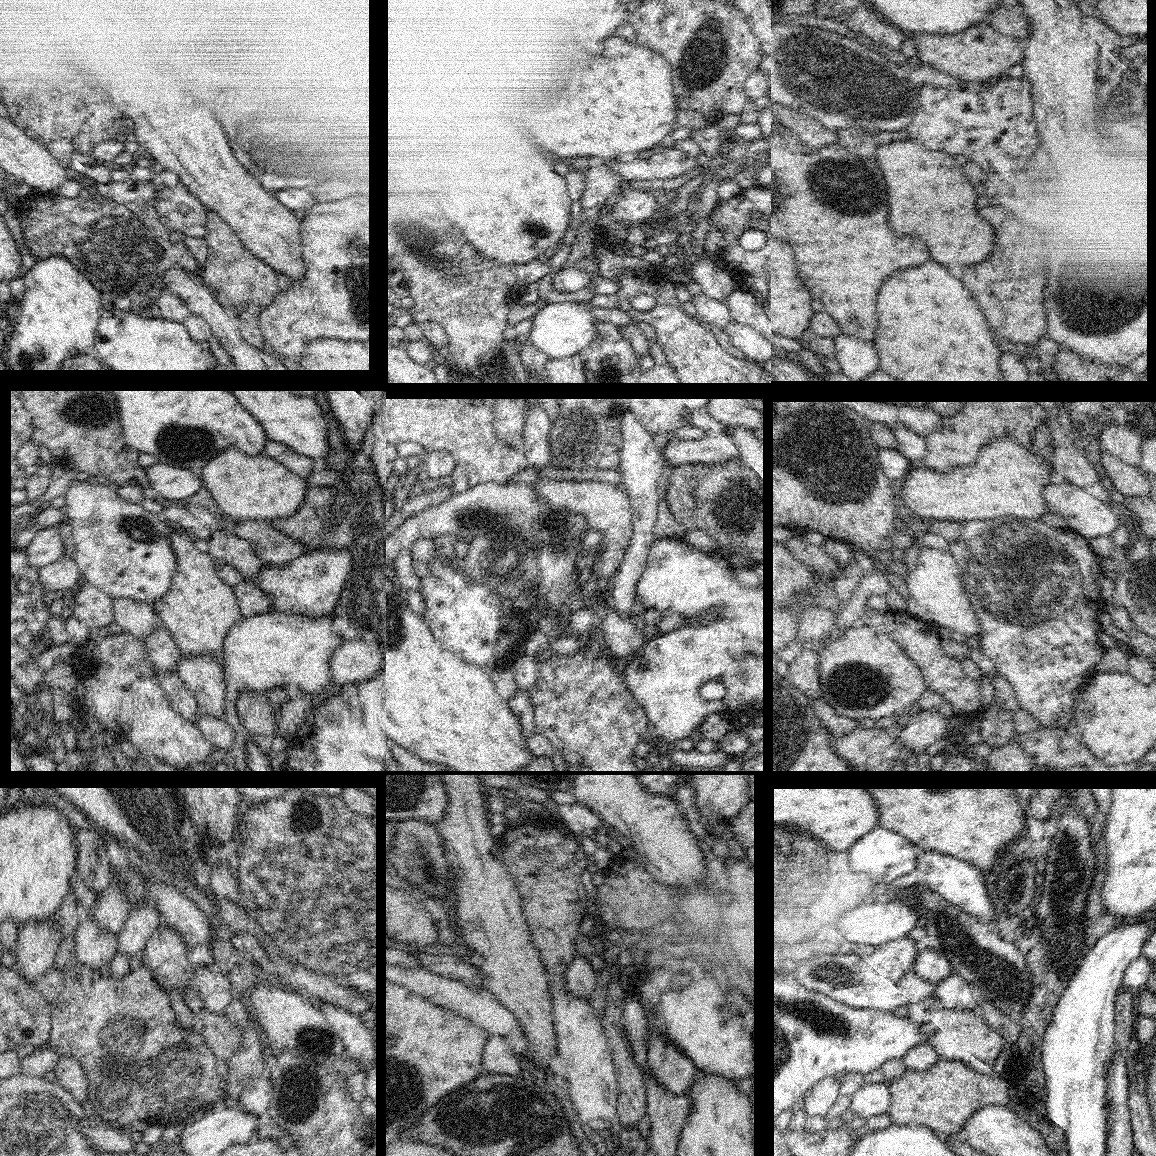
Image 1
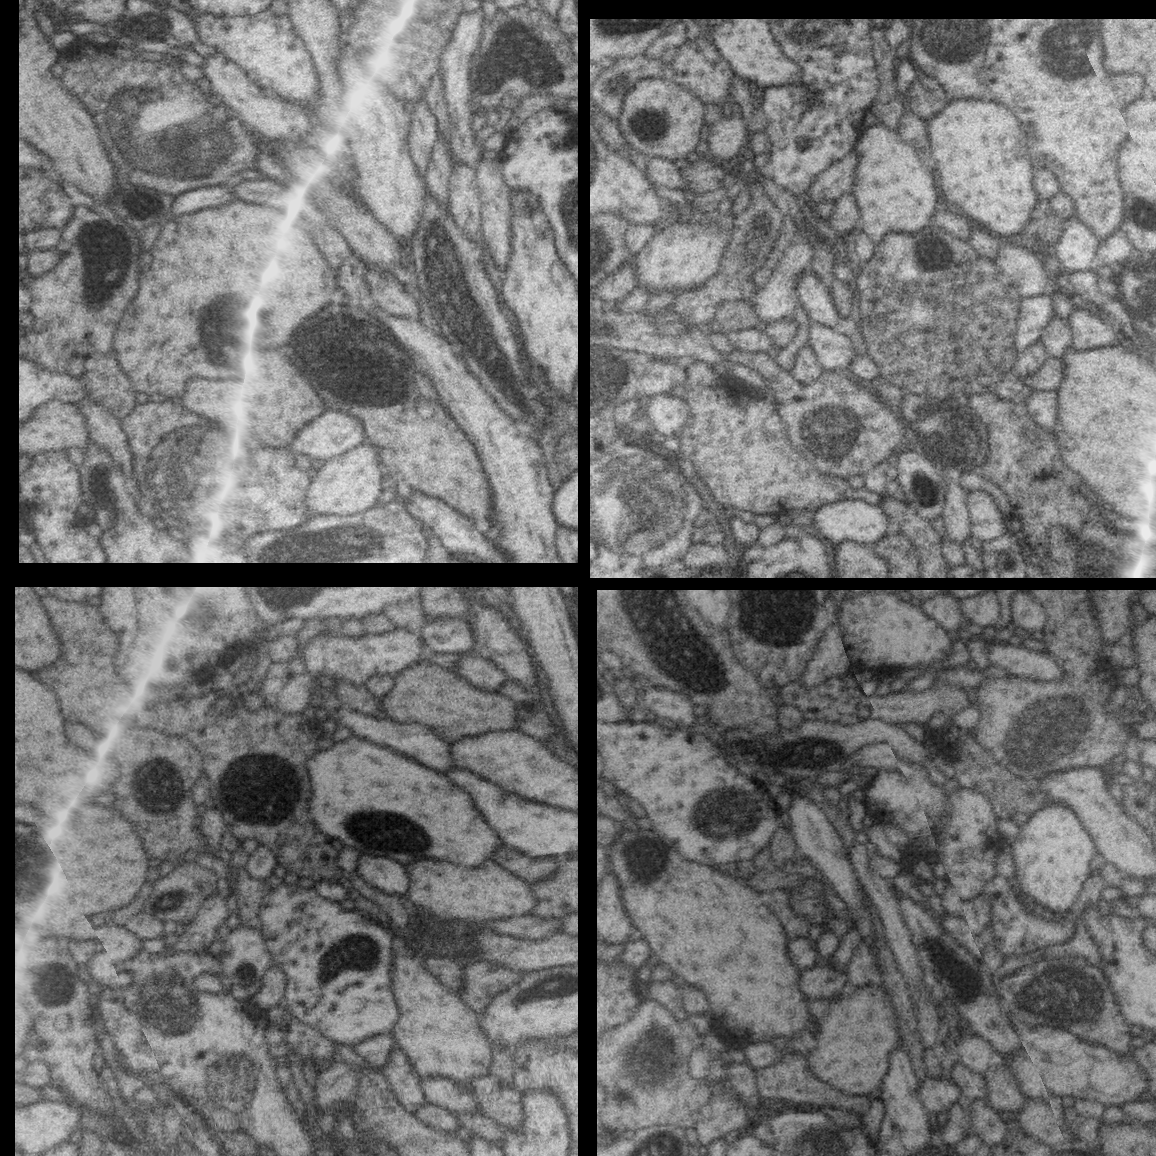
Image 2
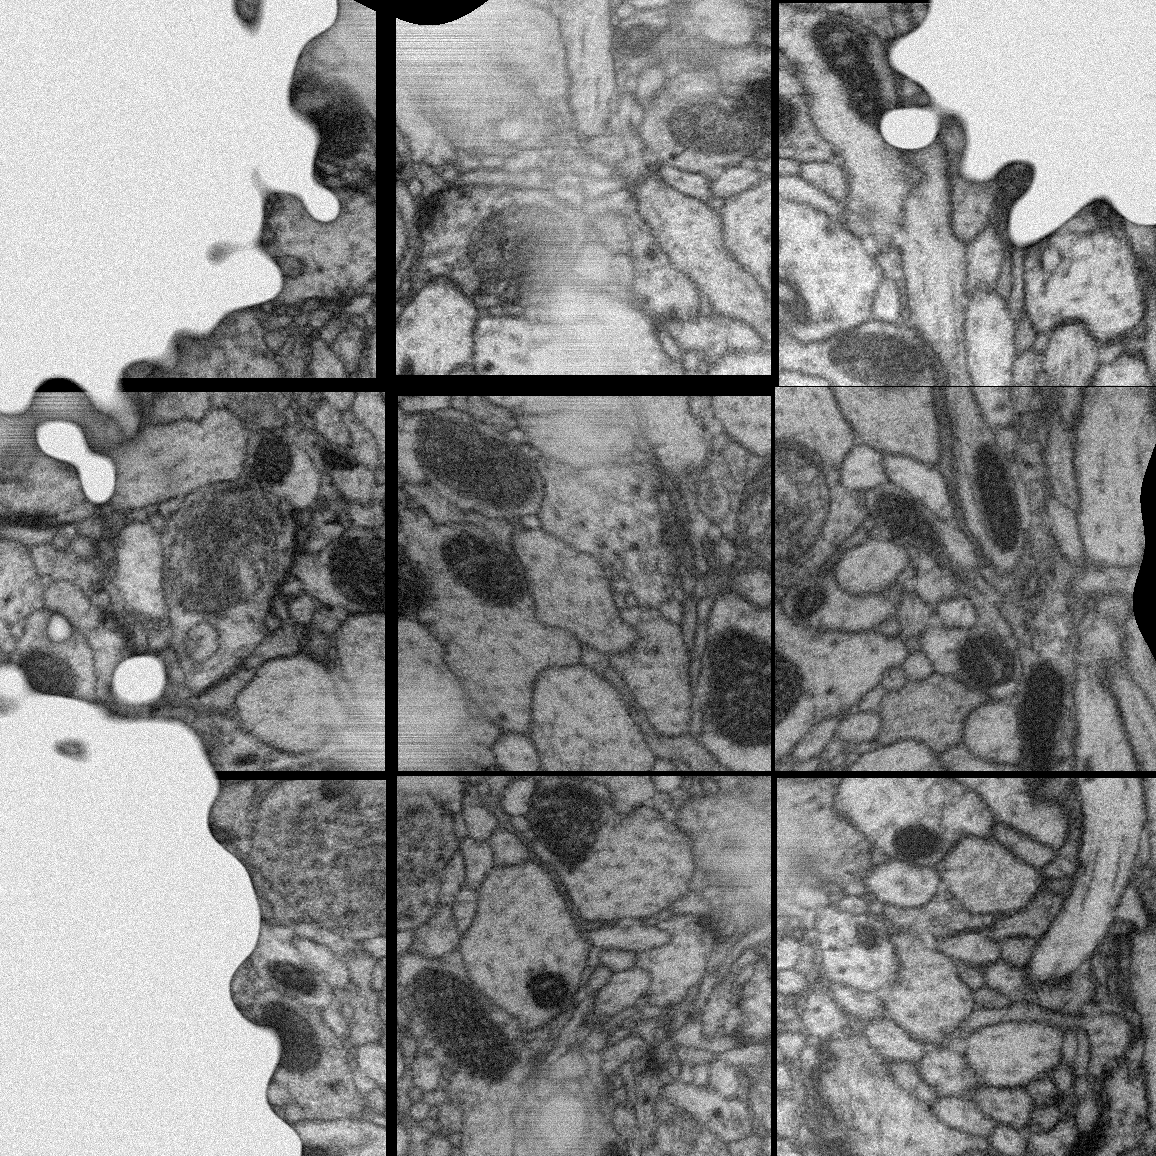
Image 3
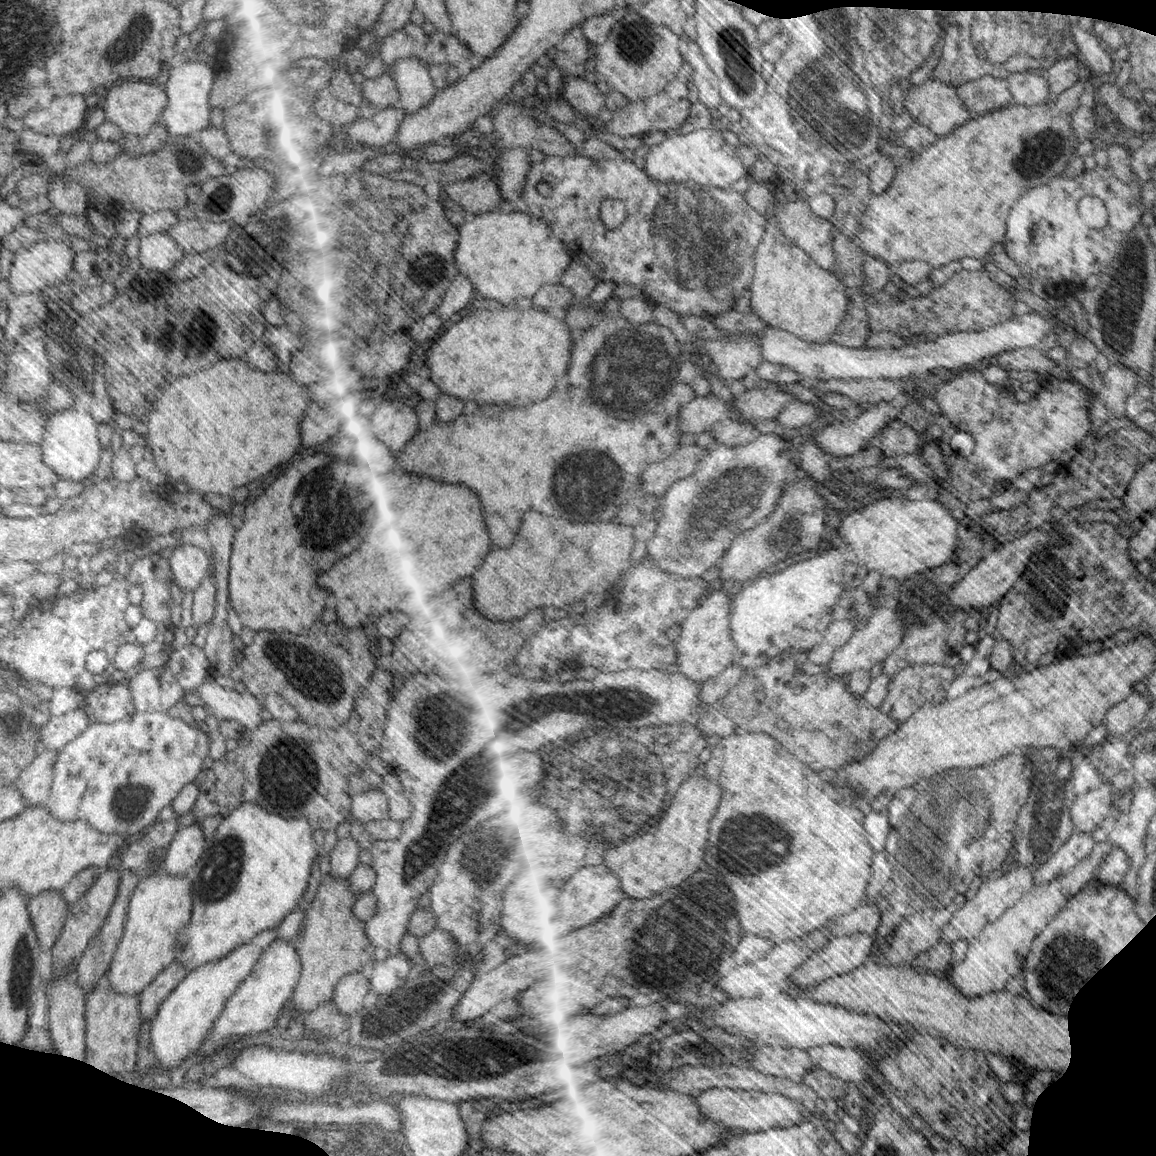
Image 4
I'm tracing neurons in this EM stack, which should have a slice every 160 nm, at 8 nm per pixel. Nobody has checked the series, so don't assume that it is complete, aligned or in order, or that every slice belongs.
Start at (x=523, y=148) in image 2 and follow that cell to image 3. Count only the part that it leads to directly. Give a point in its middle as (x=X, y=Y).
(x=1092, y=282)

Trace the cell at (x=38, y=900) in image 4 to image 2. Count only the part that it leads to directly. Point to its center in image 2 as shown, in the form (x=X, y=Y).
(x=483, y=980)

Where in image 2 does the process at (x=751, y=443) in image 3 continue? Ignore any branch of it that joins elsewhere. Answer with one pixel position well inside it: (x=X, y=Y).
(x=264, y=393)

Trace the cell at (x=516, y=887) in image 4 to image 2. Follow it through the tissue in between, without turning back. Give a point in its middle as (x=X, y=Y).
(x=348, y=484)

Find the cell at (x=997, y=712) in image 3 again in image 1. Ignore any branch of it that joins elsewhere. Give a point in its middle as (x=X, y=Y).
(x=1000, y=1133)

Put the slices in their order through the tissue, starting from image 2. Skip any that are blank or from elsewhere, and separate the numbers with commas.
2, 4, 1, 3

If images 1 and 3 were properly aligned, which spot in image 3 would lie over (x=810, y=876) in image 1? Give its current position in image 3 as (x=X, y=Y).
(x=818, y=503)

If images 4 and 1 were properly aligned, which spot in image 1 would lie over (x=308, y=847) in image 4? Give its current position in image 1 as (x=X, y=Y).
(x=891, y=1145)

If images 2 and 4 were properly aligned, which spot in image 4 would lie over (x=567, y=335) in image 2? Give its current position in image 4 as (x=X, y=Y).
(x=631, y=1145)

